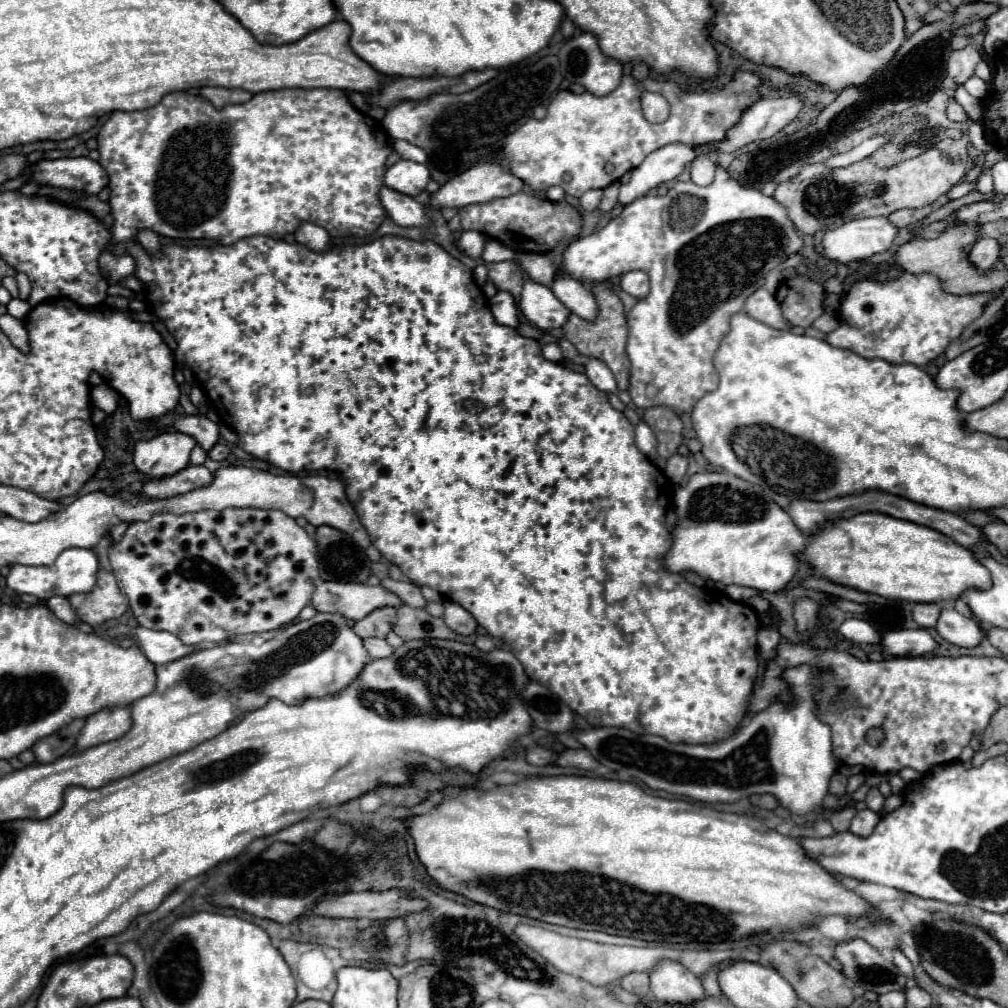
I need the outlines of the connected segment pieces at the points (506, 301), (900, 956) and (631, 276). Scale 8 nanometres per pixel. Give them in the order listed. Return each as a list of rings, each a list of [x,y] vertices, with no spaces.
[[[499,290],[489,302],[491,302],[491,312],[493,312],[493,316],[499,324],[511,326],[511,328],[515,328],[519,324],[517,304],[515,304],[515,298],[509,292]]]
[[[893,950],[893,962],[907,978],[915,978],[915,968],[913,968],[913,964],[907,960],[907,956],[901,950]]]
[[[641,270],[625,272],[625,274],[619,278],[619,286],[621,286],[625,292],[629,292],[631,296],[635,296],[635,298],[645,298],[647,292],[649,292],[647,274],[641,272]]]

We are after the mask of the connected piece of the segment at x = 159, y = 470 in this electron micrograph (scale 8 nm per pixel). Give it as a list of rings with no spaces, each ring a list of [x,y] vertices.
[[[161,432],[147,442],[135,446],[135,466],[149,478],[163,478],[165,474],[177,474],[189,464],[189,454],[195,446],[195,438],[183,432]]]

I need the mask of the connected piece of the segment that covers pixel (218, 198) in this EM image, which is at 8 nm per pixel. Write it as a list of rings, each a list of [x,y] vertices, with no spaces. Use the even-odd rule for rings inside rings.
[[[277,90],[255,94],[249,102],[243,104],[227,104],[225,108],[215,108],[209,100],[197,94],[171,92],[159,104],[139,112],[111,112],[109,120],[101,126],[97,134],[97,150],[101,154],[99,162],[109,174],[111,188],[111,214],[115,220],[115,228],[111,228],[111,242],[127,242],[135,240],[137,230],[149,228],[161,236],[181,240],[181,238],[215,238],[221,244],[233,244],[241,238],[249,236],[271,236],[281,238],[285,234],[295,232],[301,222],[313,222],[325,228],[333,238],[365,238],[379,228],[385,218],[385,208],[379,200],[379,190],[383,188],[383,174],[387,170],[385,162],[391,154],[389,134],[381,122],[371,118],[365,112],[359,112],[347,98],[345,90]]]

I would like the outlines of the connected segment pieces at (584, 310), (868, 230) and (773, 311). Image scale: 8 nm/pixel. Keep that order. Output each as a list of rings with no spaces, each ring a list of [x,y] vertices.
[[[559,274],[559,276],[553,280],[551,290],[553,290],[553,294],[555,294],[573,314],[577,314],[577,316],[583,318],[583,320],[591,322],[591,320],[595,320],[595,316],[599,314],[595,296],[591,294],[591,290],[585,288],[583,282],[573,280],[573,278],[567,276],[567,274]]]
[[[887,216],[861,218],[827,230],[823,236],[823,252],[835,262],[863,260],[879,252],[887,252],[897,238],[899,228]]]
[[[765,288],[755,290],[747,300],[745,300],[745,314],[749,314],[751,318],[773,326],[773,328],[787,328],[787,322],[781,316],[781,308],[775,300],[775,296],[771,296]]]

